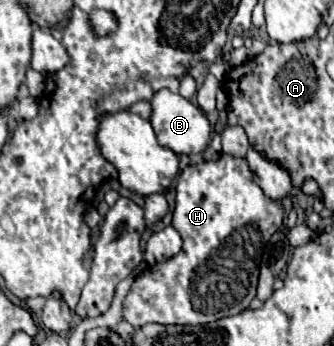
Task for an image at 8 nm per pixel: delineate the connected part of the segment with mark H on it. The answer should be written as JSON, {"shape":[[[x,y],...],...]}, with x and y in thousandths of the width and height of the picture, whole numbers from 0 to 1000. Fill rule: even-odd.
{"shape":[[[665,442],[641,465],[593,465],[563,477],[527,535],[527,604],[515,656],[539,673],[551,708],[533,737],[479,760],[461,777],[413,795],[371,864],[371,922],[401,945],[425,945],[443,934],[479,939],[611,939],[653,928],[665,916],[695,916],[749,887],[749,870],[766,858],[766,824],[778,795],[784,720],[808,697],[808,685],[850,645],[850,598],[838,581],[808,581],[760,535],[760,512],[749,512],[749,483],[731,454],[689,454]]]}

